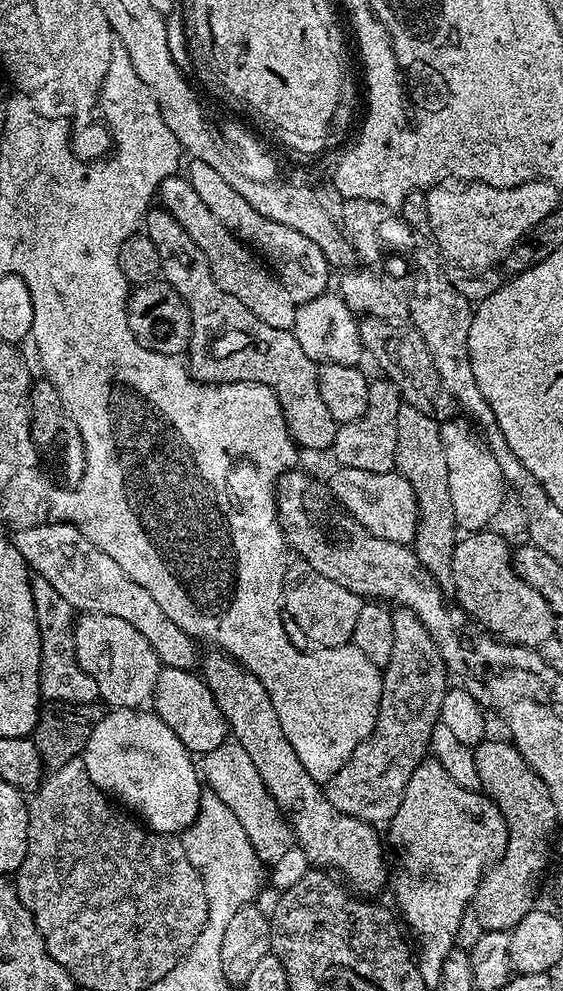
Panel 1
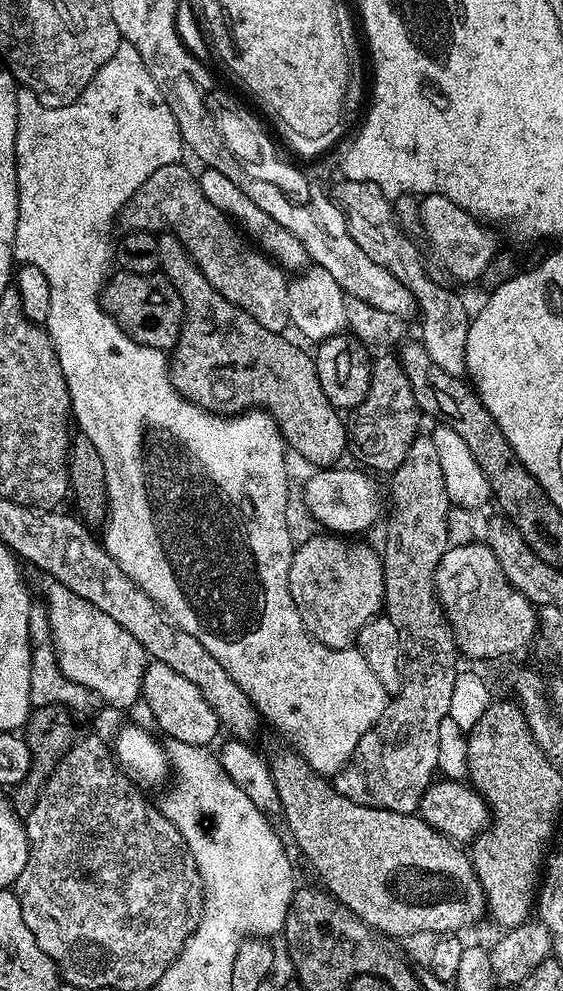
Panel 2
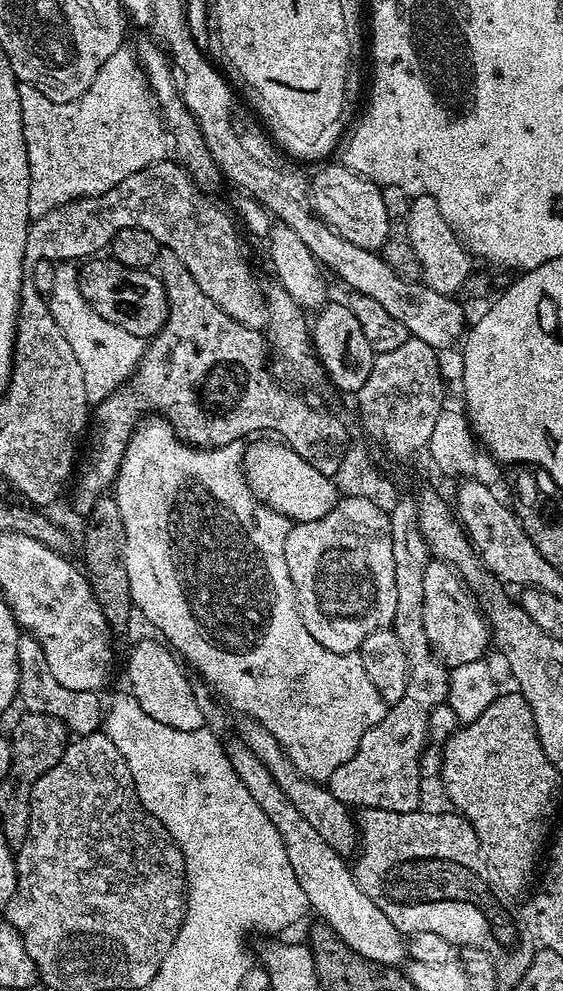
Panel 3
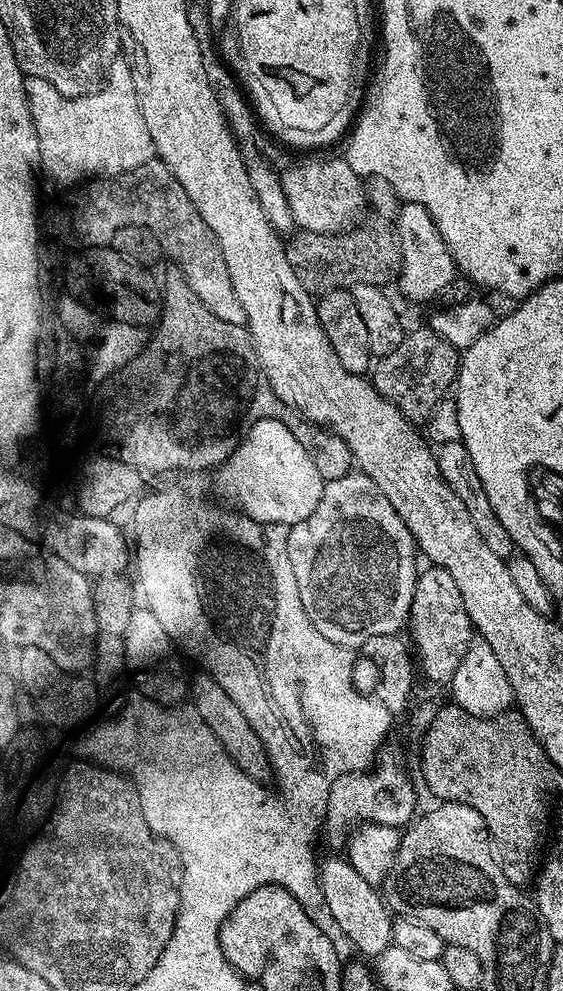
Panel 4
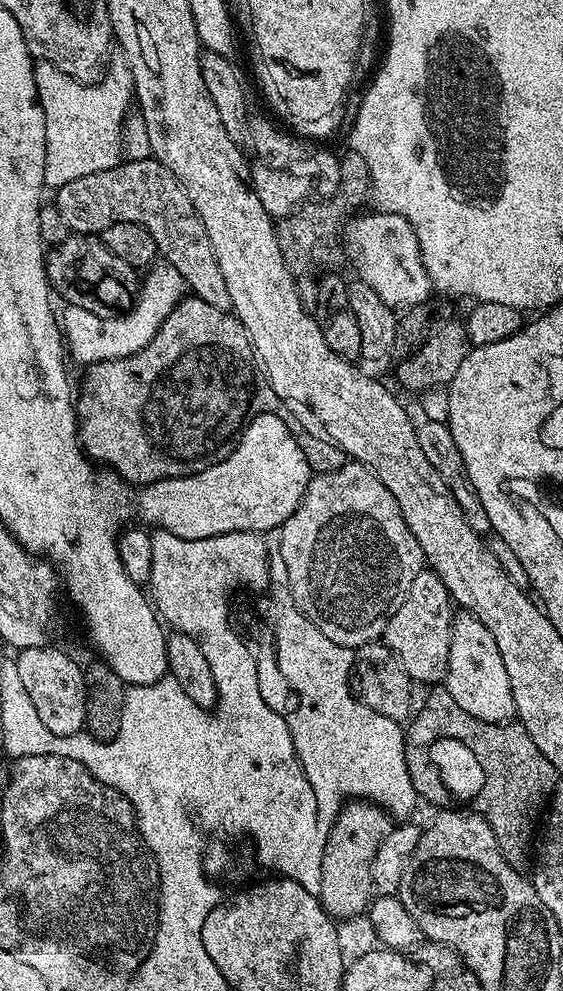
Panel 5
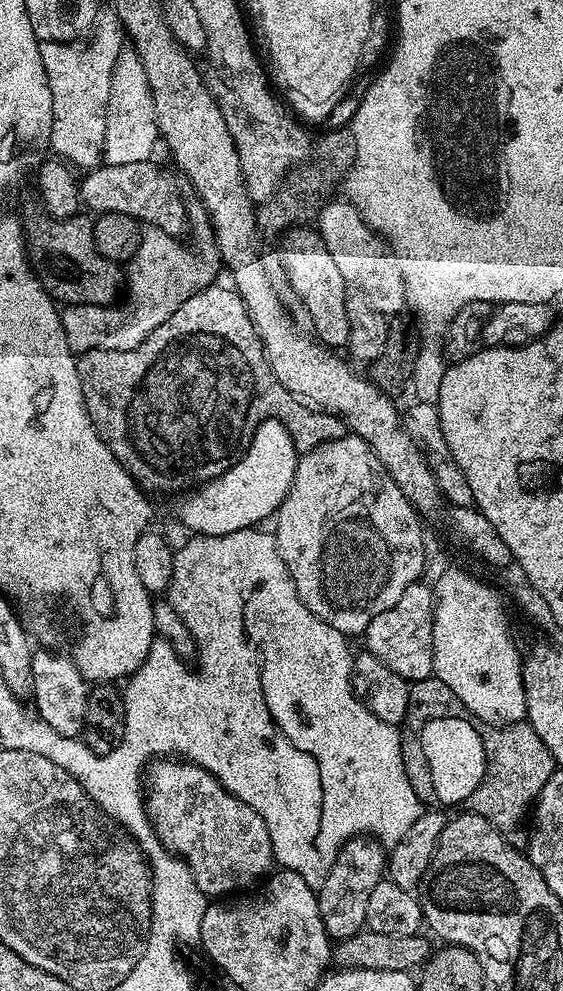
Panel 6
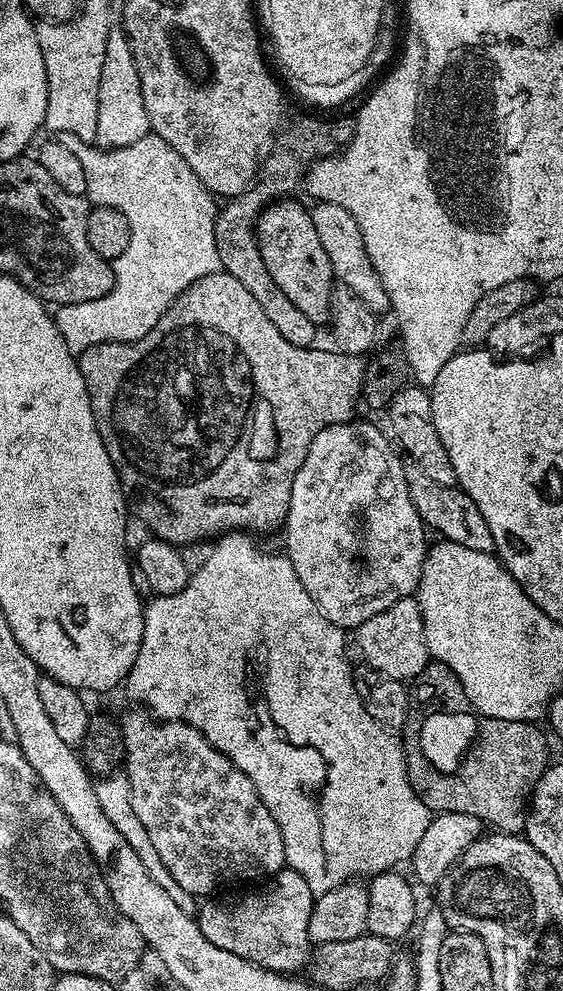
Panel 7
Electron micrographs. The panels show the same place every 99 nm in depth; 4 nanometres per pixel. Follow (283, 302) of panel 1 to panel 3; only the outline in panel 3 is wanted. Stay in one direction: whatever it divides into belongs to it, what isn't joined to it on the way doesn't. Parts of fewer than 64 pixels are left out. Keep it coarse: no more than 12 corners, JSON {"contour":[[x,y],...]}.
{"contour":[[175,159],[35,217],[24,259],[154,234],[234,322],[268,298],[232,220]]}

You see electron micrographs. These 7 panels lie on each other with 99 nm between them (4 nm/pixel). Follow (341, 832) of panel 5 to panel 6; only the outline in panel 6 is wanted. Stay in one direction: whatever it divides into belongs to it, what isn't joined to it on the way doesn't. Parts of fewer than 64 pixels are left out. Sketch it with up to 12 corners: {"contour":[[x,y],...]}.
{"contour":[[355,836],[316,901],[326,934],[358,935],[374,886],[386,876],[386,848]]}

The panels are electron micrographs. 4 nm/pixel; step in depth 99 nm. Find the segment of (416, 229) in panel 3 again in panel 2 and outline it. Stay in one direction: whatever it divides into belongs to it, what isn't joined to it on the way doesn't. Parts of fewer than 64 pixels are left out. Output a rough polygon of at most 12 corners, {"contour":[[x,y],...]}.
{"contour":[[437,192],[419,201],[433,253],[453,281],[496,259],[491,227]]}

